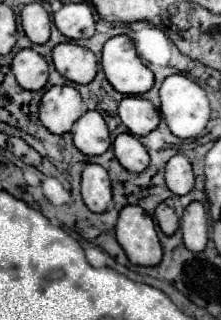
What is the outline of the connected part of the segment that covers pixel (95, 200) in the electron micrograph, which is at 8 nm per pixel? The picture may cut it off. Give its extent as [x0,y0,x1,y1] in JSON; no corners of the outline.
[81,163,111,213]

